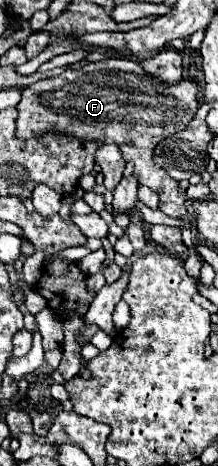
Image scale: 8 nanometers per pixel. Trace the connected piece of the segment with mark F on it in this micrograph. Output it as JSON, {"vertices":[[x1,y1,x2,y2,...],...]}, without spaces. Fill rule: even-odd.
{"vertices":[[110,58,104,62,86,62,78,70,66,70,62,76,40,80,22,90,22,100,16,107,20,114,17,118,18,136,20,138,38,138,40,134,44,134,44,130,52,128,52,130,76,134,78,138,86,138,86,140,100,138,102,142,114,142,120,146,124,160,134,162,134,172,138,174,140,184,152,188,160,196,158,208,172,218,184,218,188,214,186,206,184,206,184,202,188,200,186,190,180,190,178,182,174,178,170,178,170,174,166,170,156,166,152,158,154,158,154,148,164,138,168,138,188,126,188,122,194,118,196,110,202,104,200,100,202,100,200,86,190,78,182,78,180,82,168,86,168,84,160,82,158,78,152,78,152,74,146,76,146,70,134,60]]}

